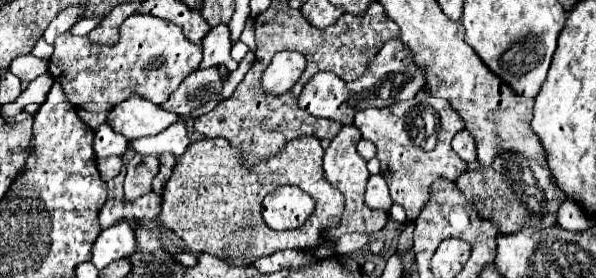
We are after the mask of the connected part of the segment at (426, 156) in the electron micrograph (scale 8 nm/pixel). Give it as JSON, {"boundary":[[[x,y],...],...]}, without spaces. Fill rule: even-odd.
{"boundary":[[[427,91],[383,109],[361,109],[355,113],[355,127],[363,139],[369,139],[377,147],[381,175],[389,185],[391,199],[405,209],[409,221],[415,221],[421,213],[437,179],[445,177],[455,183],[467,171],[467,163],[451,149],[451,139],[465,129],[465,121],[447,99],[437,99]]]}

